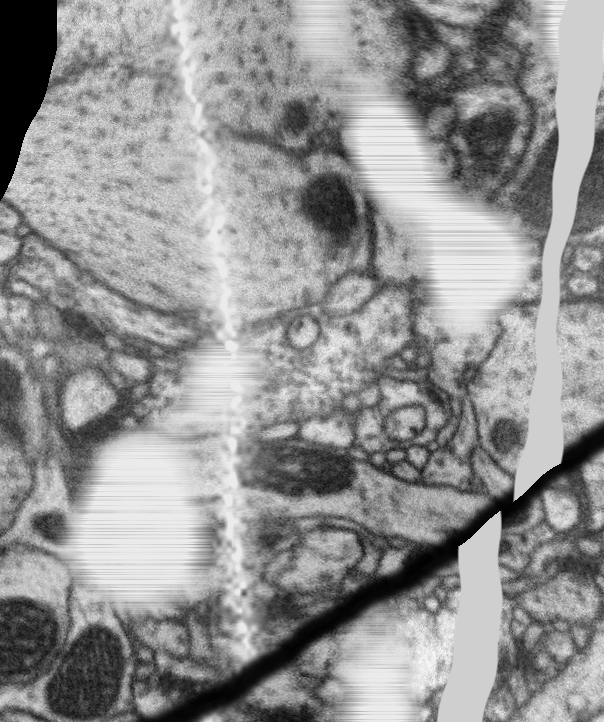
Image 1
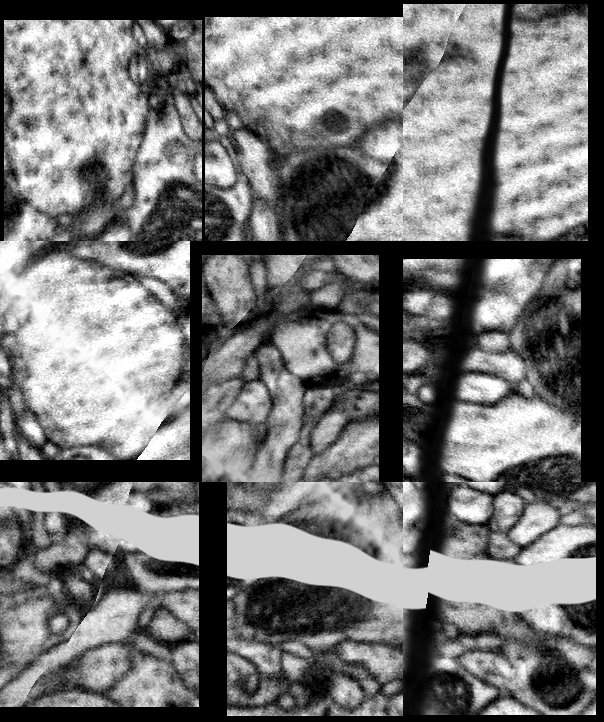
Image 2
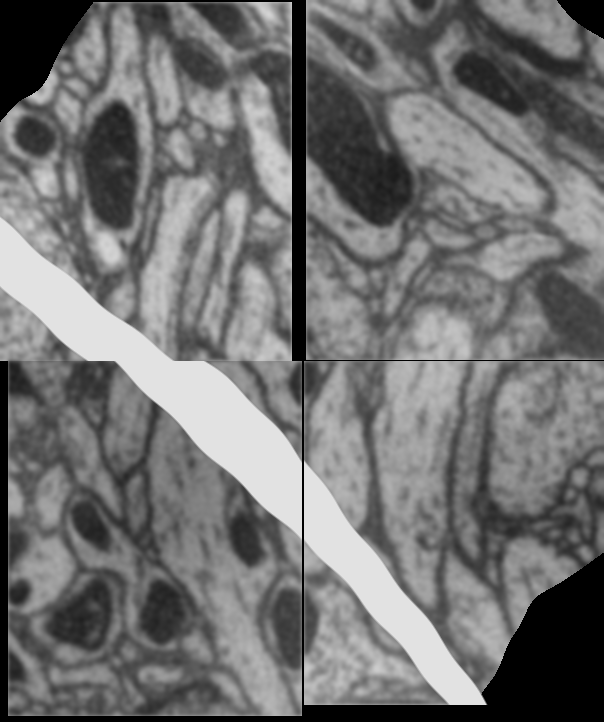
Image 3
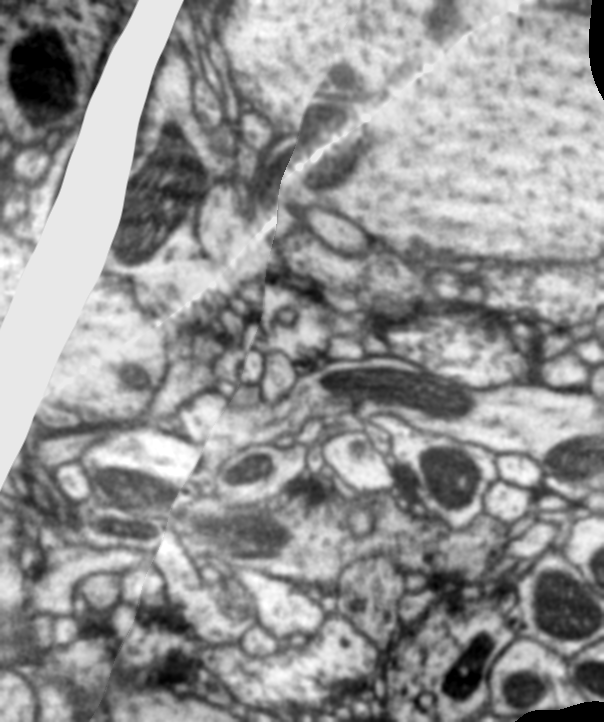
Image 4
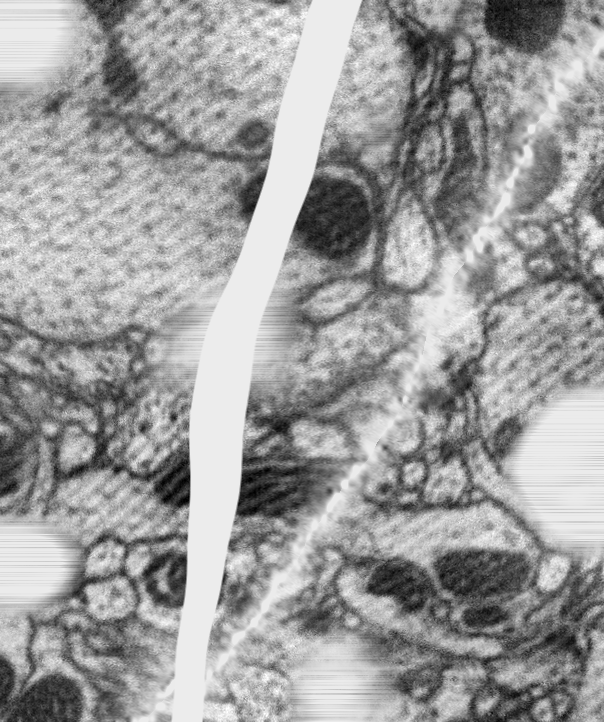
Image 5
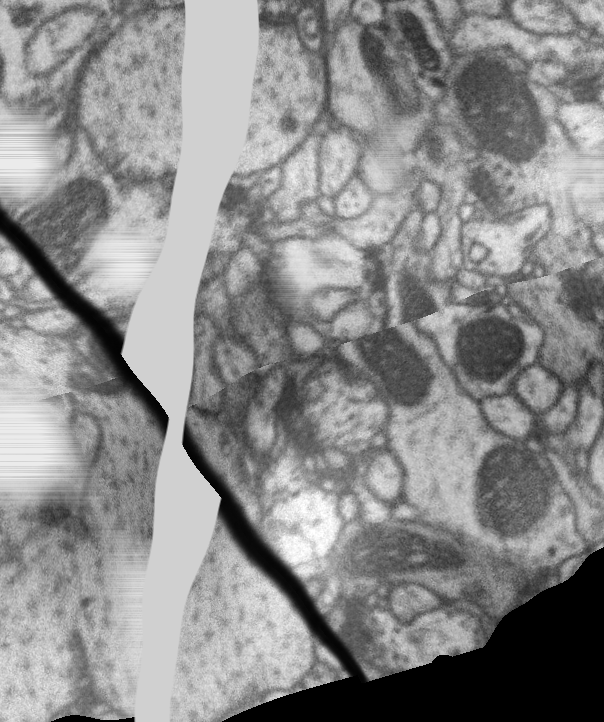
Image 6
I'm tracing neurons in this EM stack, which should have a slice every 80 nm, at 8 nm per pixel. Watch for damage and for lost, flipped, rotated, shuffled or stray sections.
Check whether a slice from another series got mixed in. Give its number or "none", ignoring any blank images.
3

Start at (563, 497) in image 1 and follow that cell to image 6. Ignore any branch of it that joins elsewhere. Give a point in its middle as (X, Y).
(365, 6)

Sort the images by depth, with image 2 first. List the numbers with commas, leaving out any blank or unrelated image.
2, 6, 4, 5, 1

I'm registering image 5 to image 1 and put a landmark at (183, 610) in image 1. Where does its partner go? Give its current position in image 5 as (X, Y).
(165, 641)

